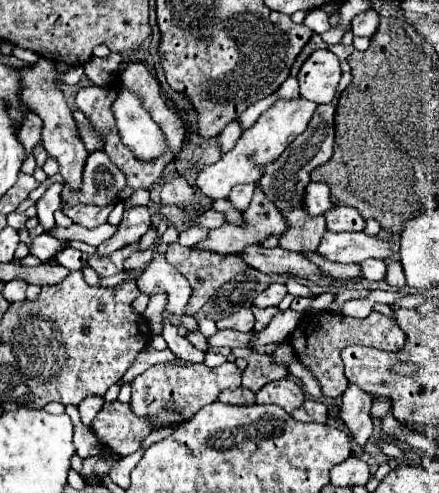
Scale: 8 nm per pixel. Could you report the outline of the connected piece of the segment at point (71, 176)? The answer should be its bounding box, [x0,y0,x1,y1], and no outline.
[20,58,88,188]

